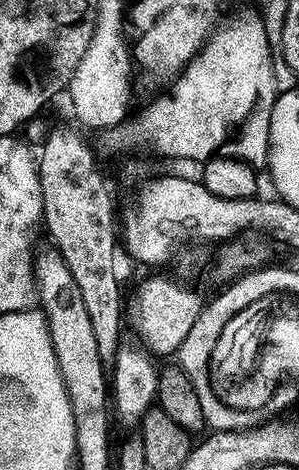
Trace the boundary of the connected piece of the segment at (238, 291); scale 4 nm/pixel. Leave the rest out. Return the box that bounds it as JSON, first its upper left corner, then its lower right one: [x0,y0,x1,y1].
[176,266,274,431]

